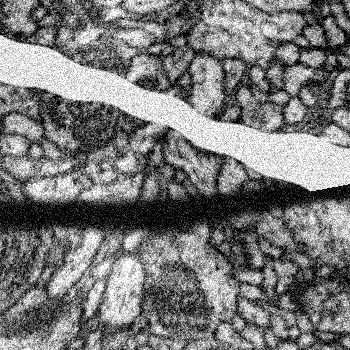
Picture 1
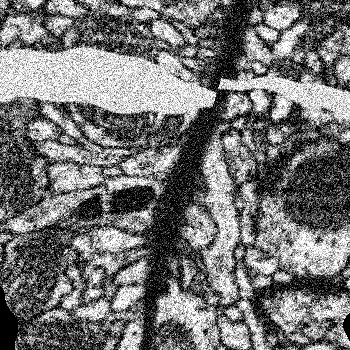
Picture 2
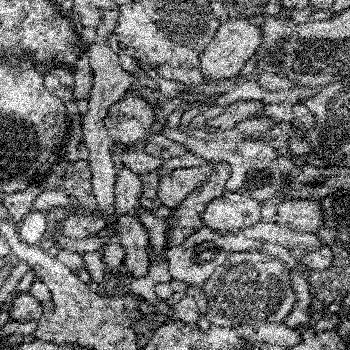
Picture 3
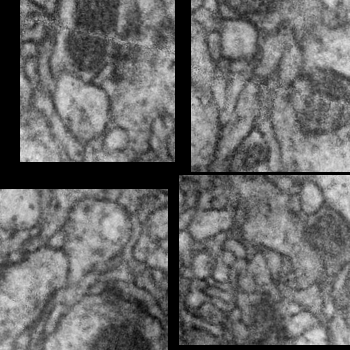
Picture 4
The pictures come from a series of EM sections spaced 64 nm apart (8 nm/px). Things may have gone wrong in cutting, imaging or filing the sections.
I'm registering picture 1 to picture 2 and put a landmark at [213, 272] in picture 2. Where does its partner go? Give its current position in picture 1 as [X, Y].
[239, 248]

